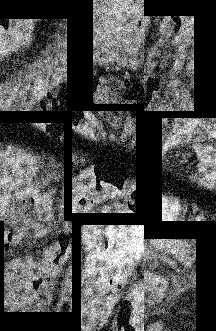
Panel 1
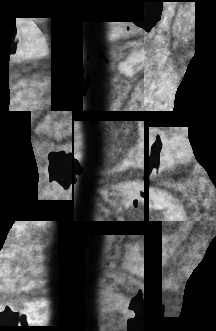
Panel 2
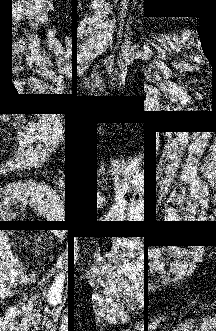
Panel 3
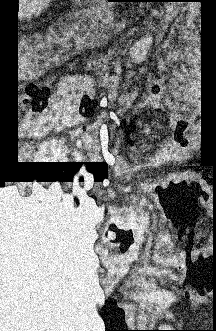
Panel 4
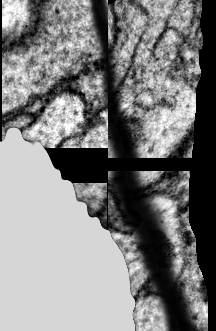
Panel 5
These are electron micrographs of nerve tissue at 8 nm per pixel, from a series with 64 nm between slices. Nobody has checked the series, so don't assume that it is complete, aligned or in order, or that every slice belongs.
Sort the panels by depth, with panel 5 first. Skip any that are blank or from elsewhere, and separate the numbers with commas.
5, 3, 4, 2, 1

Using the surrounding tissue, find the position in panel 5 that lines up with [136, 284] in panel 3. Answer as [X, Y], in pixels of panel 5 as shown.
[87, 37]

